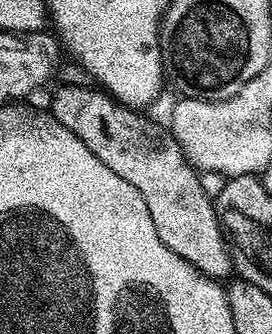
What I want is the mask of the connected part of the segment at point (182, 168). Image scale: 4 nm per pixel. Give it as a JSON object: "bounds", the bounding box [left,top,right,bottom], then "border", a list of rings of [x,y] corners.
{"bounds":[52,85,234,282],"border":[[[63,85],[57,87],[57,92],[52,96],[52,117],[55,123],[61,124],[70,134],[74,134],[92,151],[103,164],[110,166],[118,178],[126,178],[138,194],[146,202],[146,210],[150,210],[150,218],[154,222],[154,230],[158,230],[158,238],[182,258],[209,279],[217,282],[223,281],[223,276],[231,277],[234,272],[232,253],[226,233],[220,226],[220,219],[216,216],[216,205],[213,197],[208,196],[204,184],[200,181],[201,173],[194,167],[192,161],[184,156],[180,144],[172,136],[167,127],[159,128],[152,120],[147,120],[144,114],[133,110],[113,98],[107,91],[93,86]]]}

